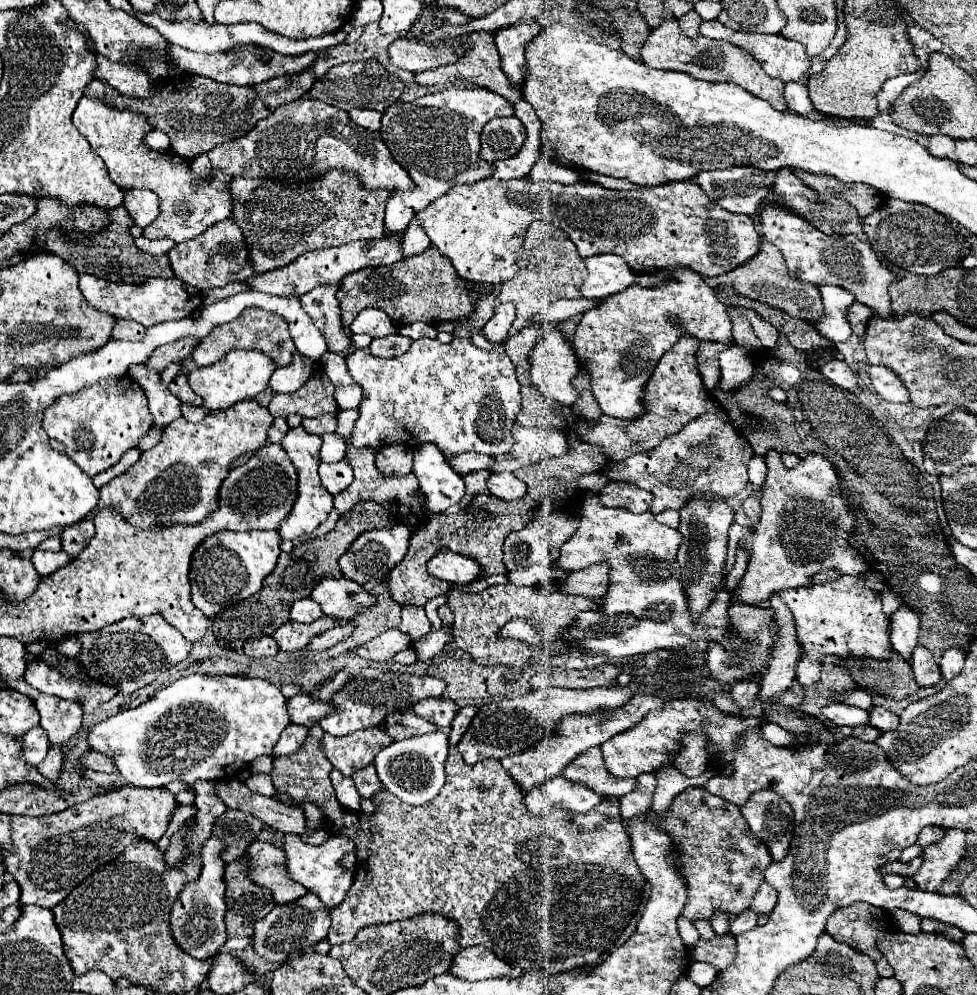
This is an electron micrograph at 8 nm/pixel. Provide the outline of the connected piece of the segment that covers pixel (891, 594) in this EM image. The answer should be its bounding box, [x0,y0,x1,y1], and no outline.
[881,589,904,616]

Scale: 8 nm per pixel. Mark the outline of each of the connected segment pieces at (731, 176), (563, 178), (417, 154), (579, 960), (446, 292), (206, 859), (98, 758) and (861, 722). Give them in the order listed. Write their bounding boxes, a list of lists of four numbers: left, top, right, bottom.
[[694,166,776,216],[526,158,582,184],[380,88,514,232],[272,726,648,972],[336,246,476,326],[172,838,226,960],[82,750,118,774],[822,704,868,726]]

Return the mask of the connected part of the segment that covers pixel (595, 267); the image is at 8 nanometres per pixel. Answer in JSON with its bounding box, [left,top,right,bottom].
[582,254,636,298]

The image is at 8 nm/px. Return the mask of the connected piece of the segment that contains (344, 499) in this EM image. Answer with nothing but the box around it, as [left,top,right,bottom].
[334,410,426,530]

